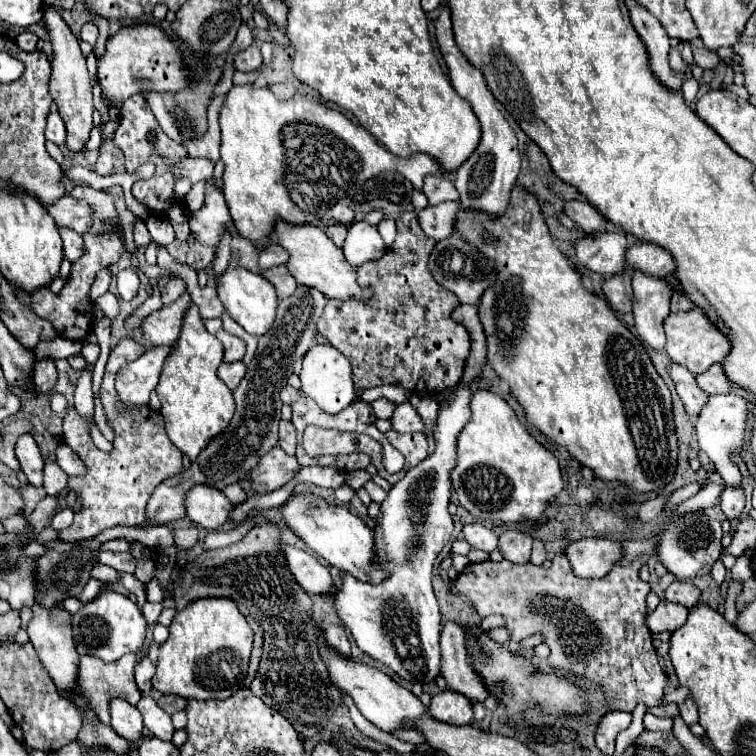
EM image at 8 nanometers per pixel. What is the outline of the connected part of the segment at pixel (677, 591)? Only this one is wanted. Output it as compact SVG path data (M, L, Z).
M675 581L675 583L671 583L665 589L665 599L667 601L683 603L689 609L693 609L695 605L699 605L699 597L701 597L701 591L695 585L685 583L685 581Z

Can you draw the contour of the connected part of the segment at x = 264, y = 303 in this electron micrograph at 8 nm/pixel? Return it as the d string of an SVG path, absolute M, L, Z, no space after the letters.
M229 267L223 277L221 277L221 283L217 287L217 293L219 293L219 299L223 303L223 307L227 309L227 313L233 317L233 321L237 321L247 333L255 335L255 337L261 337L265 335L273 321L275 321L275 311L277 311L277 295L275 295L275 287L263 279L261 275L257 273L251 273L243 267Z

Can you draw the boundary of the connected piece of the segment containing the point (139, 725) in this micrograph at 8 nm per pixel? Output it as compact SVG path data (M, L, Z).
M111 699L111 727L119 737L131 743L143 739L143 717L137 707L129 705L125 699Z

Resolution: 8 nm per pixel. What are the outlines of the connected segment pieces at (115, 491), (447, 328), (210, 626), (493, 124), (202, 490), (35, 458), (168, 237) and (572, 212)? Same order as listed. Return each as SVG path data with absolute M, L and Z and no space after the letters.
M123 337L109 355L109 361L105 365L103 383L99 389L99 397L103 403L103 411L107 415L107 423L115 433L113 449L109 453L95 447L91 439L91 425L95 425L93 417L81 417L75 407L71 407L63 419L63 437L65 443L83 459L87 465L87 475L83 477L71 477L69 489L79 493L83 497L83 511L75 513L75 521L71 527L59 531L59 539L63 541L79 541L79 539L91 539L99 535L107 527L115 525L143 525L147 523L145 509L147 501L153 495L153 489L183 471L183 453L169 441L165 433L163 417L153 411L149 405L143 405L139 409L137 405L121 401L121 397L115 391L115 373L141 357L145 353L145 345L133 337Z
M405 211L397 219L397 239L385 251L385 255L377 261L367 261L363 267L357 267L357 279L365 287L373 289L373 299L367 303L359 303L355 299L347 303L337 299L327 301L325 311L317 323L317 331L351 361L355 387L371 389L371 385L401 385L411 393L437 395L445 389L453 389L461 381L471 339L467 329L451 319L459 299L443 285L439 285L429 273L427 263L435 245L437 241L423 233L417 213Z
M197 599L177 611L169 625L169 639L159 647L153 687L185 699L227 699L243 687L251 655L253 631L231 599Z
M443 1L441 7L441 15L437 19L437 43L441 49L441 55L449 67L449 77L451 83L455 87L455 91L465 97L475 115L479 117L481 123L481 143L479 147L473 151L473 155L463 163L463 167L459 167L459 171L455 173L455 187L461 195L461 207L467 211L481 211L487 213L491 217L499 217L505 213L509 199L511 199L511 189L517 181L519 175L519 167L521 167L521 159L519 159L519 151L517 151L517 137L513 133L513 129L509 127L507 119L503 117L503 113L497 109L497 99L495 95L489 91L485 77L481 73L481 69L473 67L459 51L455 37L453 37L453 29L451 29L451 13L447 3Z
M195 487L187 493L185 499L187 515L191 521L205 529L219 529L229 521L229 513L233 509L231 501L213 487Z
M21 435L15 443L15 457L27 477L27 481L35 487L43 485L43 457L39 453L39 447L31 435Z
M152 214L145 224L152 240L157 245L166 247L175 240L174 229L164 216Z
M587 201L565 203L565 215L569 215L585 233L607 231L607 219L595 207L591 207Z

